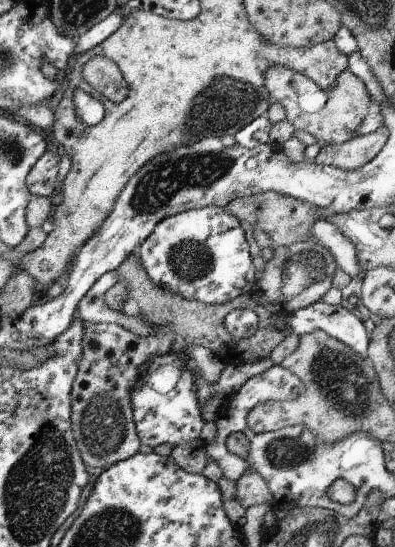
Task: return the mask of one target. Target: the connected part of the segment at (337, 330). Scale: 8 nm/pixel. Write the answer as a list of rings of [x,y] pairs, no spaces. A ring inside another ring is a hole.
[[[317,302],[309,307],[290,312],[290,317],[286,317],[284,321],[299,337],[323,330],[327,335],[338,339],[355,353],[363,356],[374,345],[369,341],[368,331],[363,321],[340,304],[328,306]]]

